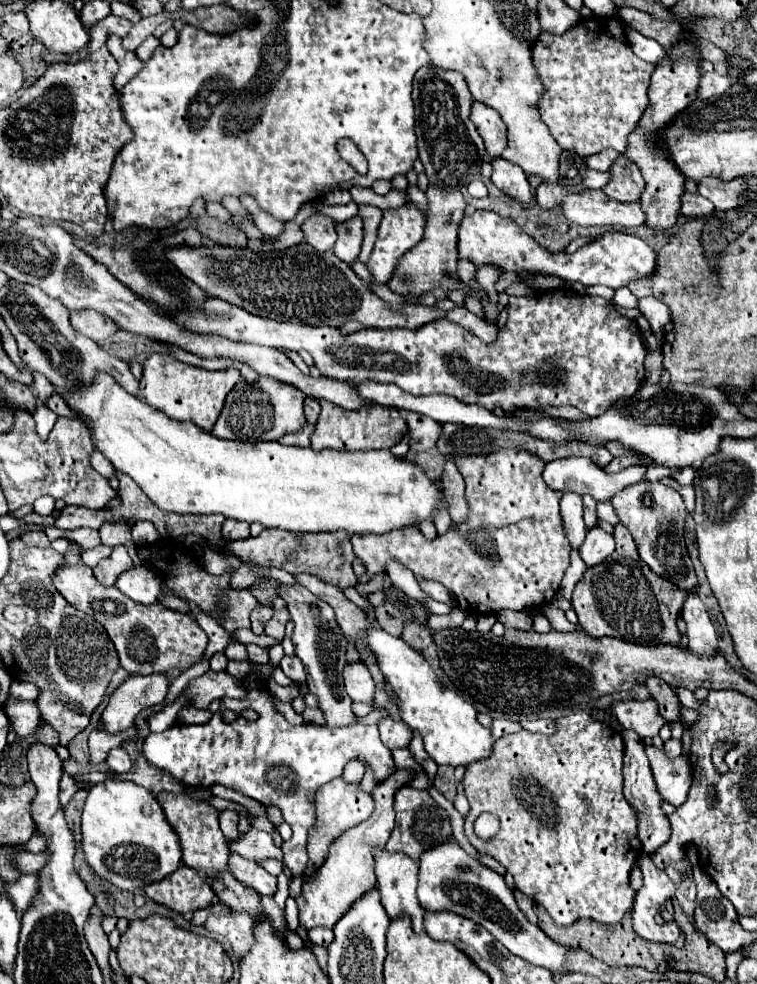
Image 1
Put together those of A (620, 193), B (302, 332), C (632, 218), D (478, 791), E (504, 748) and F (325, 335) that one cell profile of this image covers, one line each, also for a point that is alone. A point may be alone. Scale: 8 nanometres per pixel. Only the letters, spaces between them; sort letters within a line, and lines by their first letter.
A
B F
C
D E

